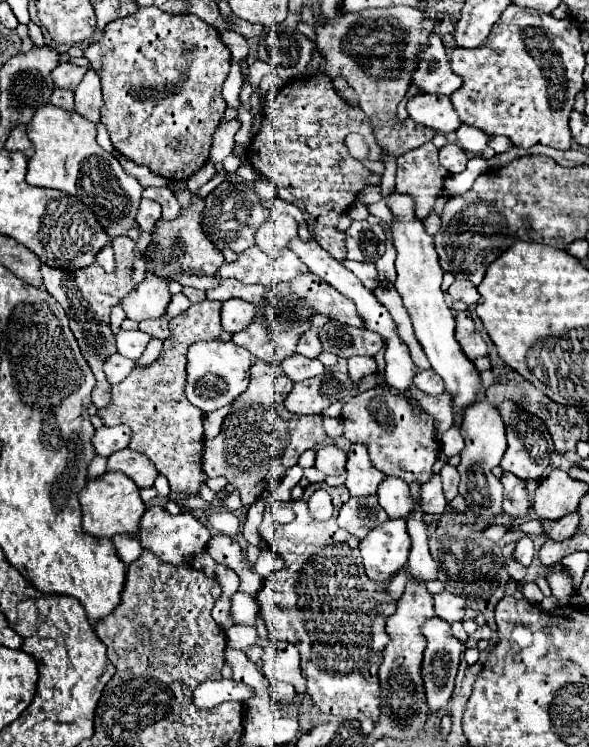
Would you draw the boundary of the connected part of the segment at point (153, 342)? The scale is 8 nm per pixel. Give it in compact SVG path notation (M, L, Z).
M150 339L150 343L148 343L148 349L146 349L146 353L136 361L138 365L150 365L152 361L156 361L156 357L160 355L160 351L162 351L162 341L158 341L158 339Z

